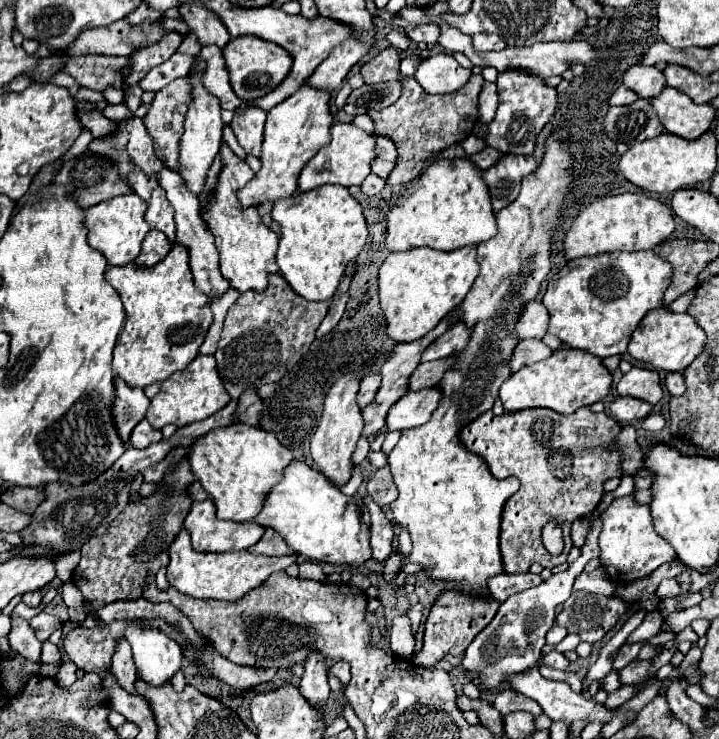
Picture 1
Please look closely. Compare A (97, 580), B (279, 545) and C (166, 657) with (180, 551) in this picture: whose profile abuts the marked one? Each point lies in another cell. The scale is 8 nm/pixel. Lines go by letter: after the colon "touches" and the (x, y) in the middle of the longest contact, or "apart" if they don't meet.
A: touches (170, 545)
B: touches (268, 555)
C: apart

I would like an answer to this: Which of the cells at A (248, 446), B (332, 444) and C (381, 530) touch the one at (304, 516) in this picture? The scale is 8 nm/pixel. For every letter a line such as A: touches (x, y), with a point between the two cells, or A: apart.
A: touches (271, 488)
B: touches (326, 477)
C: touches (369, 541)

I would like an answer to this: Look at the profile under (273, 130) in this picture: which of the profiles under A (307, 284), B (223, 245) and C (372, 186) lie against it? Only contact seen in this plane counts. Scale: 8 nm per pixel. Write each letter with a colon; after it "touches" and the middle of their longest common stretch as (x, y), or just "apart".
A: touches (283, 198)
B: touches (238, 197)
C: apart

